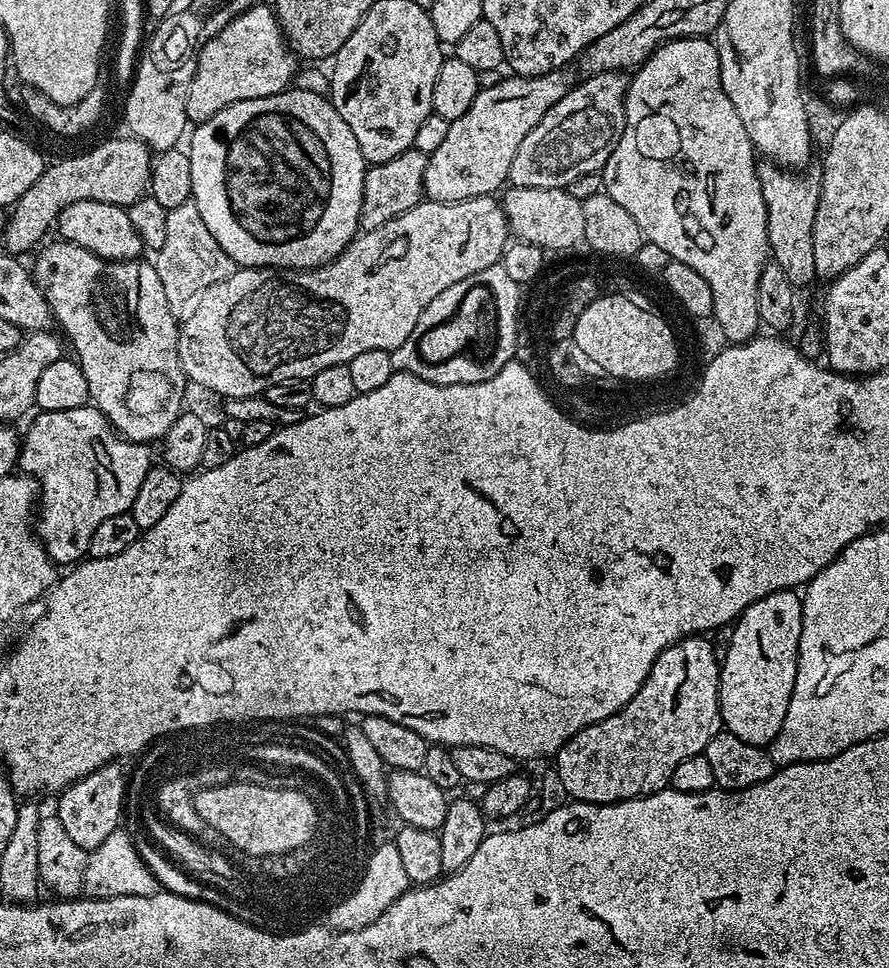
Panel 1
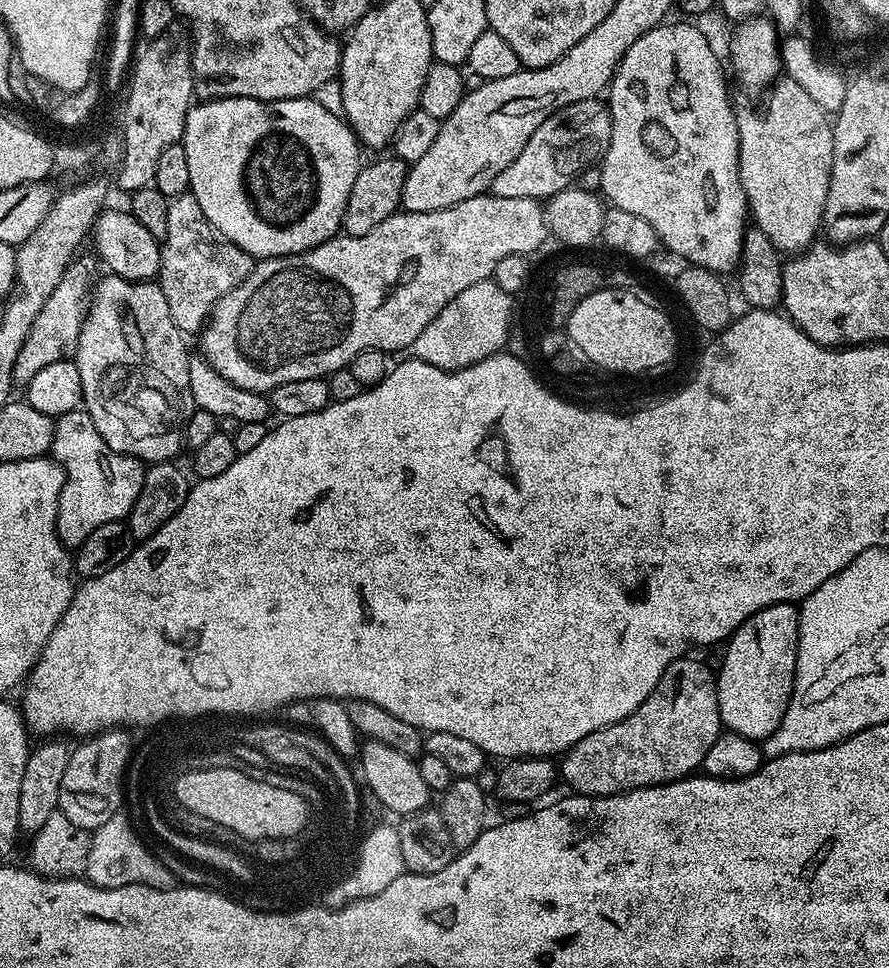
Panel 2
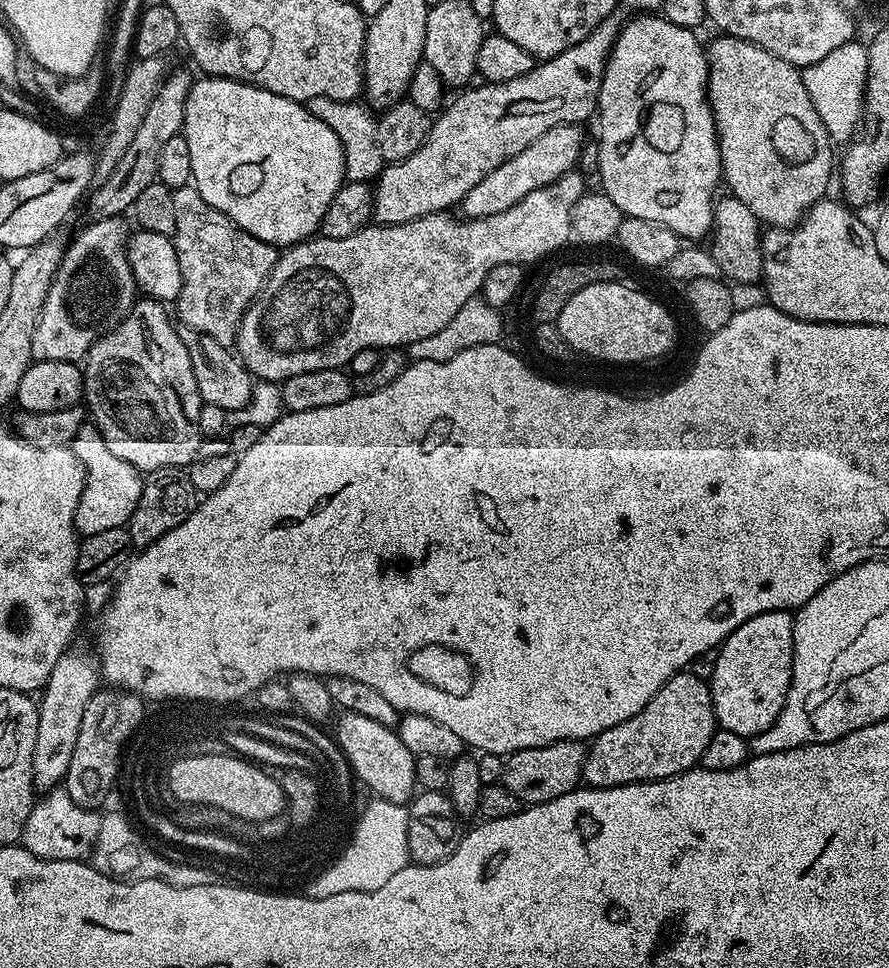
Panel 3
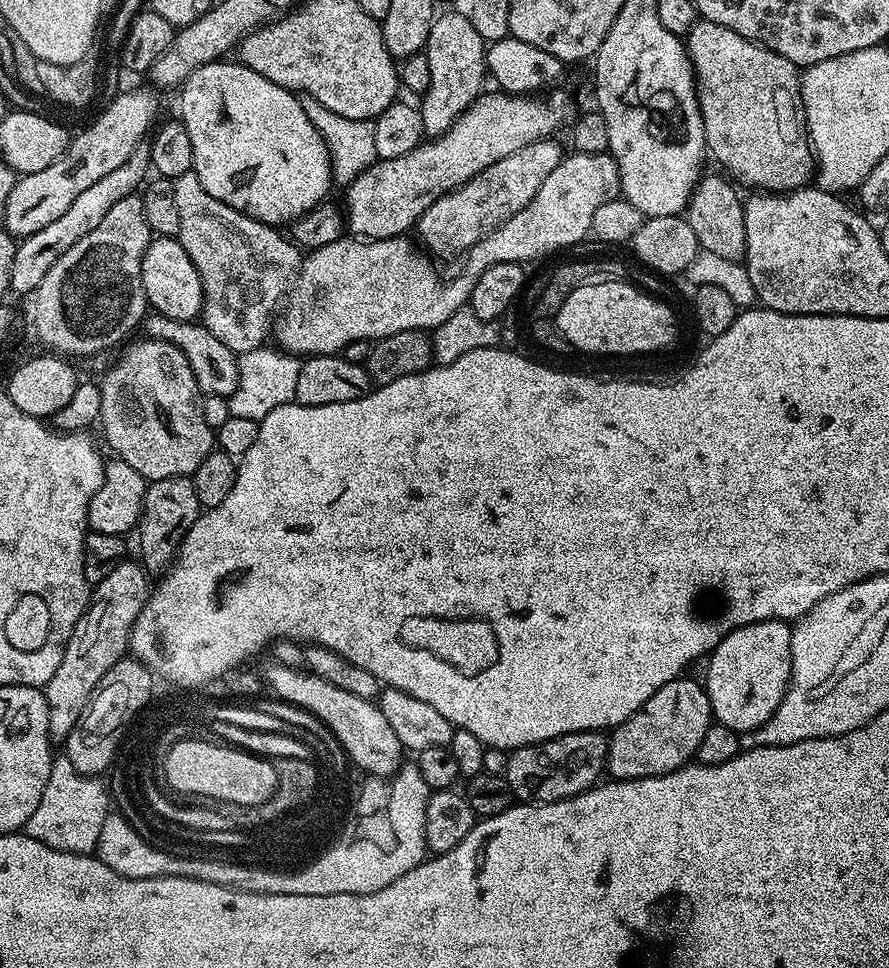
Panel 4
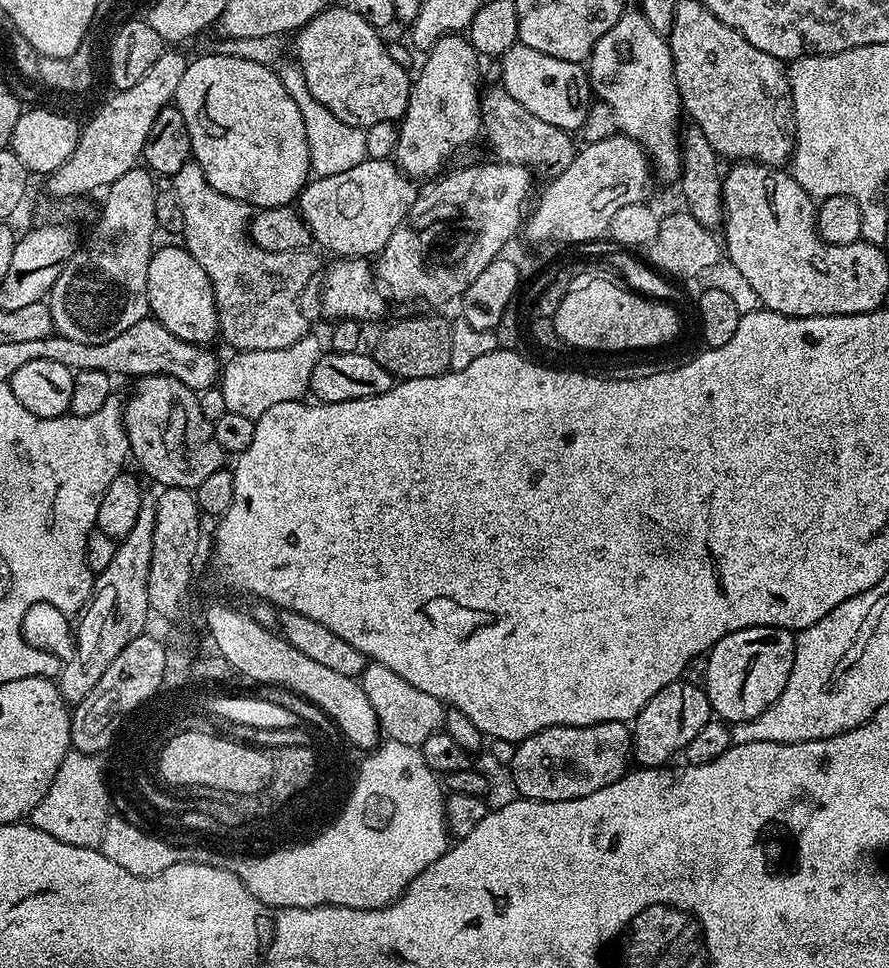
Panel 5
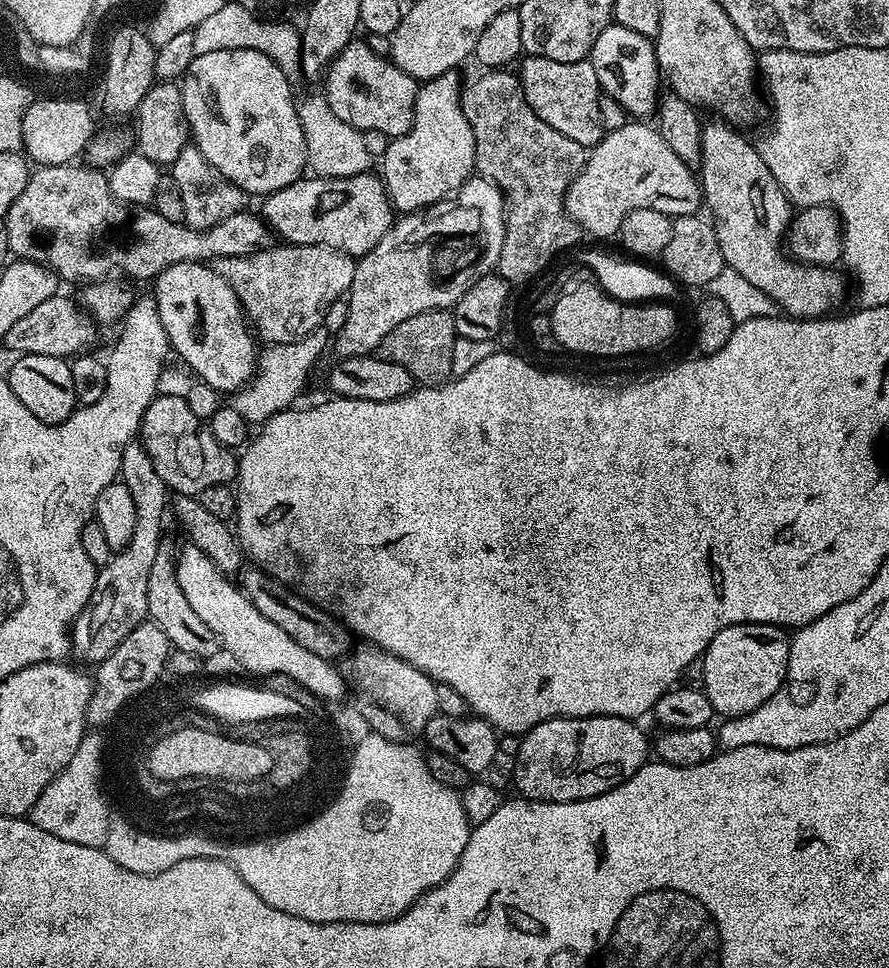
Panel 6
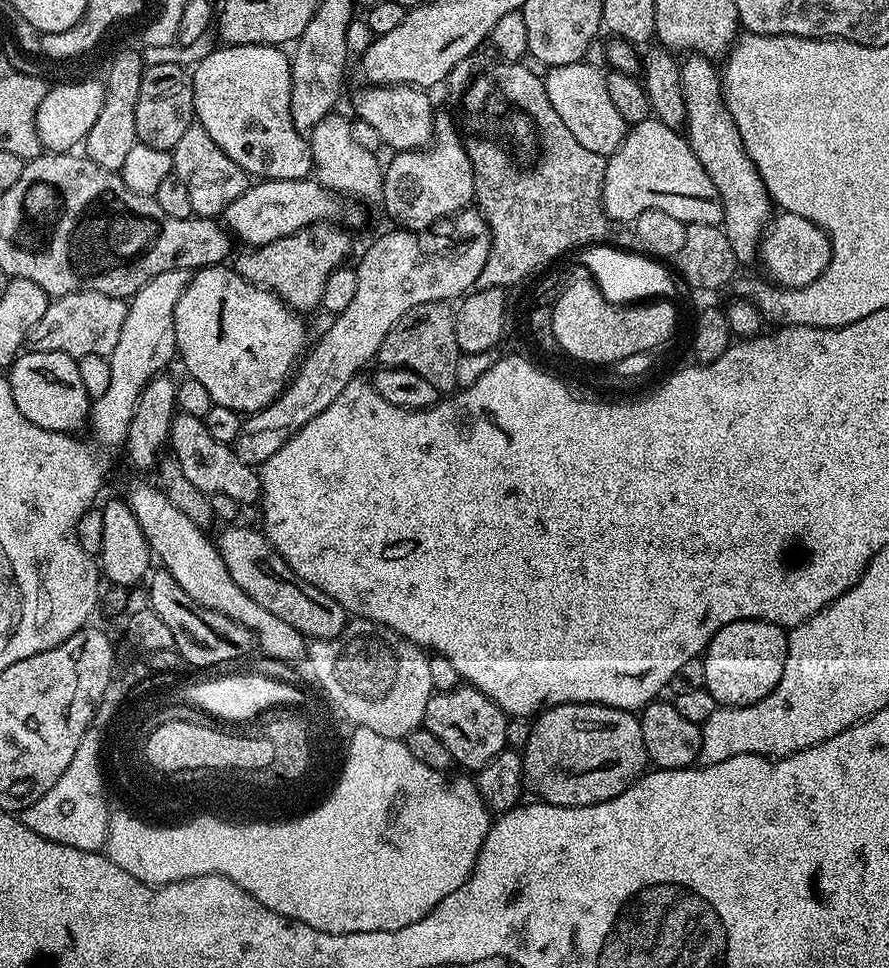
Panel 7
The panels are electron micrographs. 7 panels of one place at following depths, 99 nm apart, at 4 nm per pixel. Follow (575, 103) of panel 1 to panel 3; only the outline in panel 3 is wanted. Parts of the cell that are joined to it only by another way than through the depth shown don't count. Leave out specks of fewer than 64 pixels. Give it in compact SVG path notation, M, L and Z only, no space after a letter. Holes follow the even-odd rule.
M559 124L546 130L542 138L530 142L530 146L522 150L522 154L511 156L506 162L502 162L502 166L498 166L494 174L486 174L486 178L482 178L482 182L478 182L478 186L474 186L470 194L466 194L462 202L463 215L475 218L500 214L502 210L510 210L514 202L522 202L526 194L544 188L548 184L554 184L558 177L573 171L577 167L579 156L586 143L584 130L578 124Z

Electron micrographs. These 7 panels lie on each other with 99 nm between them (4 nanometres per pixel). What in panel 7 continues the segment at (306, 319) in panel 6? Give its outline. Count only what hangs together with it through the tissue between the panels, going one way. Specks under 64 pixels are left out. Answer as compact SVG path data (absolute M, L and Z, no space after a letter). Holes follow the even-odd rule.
M332 222L303 228L286 238L278 238L278 242L245 251L248 253L238 263L238 271L252 284L279 296L289 308L301 314L311 313L320 308L322 290L326 290L326 280L332 271L341 267L352 252L352 240L343 230Z

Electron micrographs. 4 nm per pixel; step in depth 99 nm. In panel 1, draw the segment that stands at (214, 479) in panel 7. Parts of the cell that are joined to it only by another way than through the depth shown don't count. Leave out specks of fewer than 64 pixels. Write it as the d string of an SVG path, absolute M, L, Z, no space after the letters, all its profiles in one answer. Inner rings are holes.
M53 240L53 244L45 243L35 253L36 265L31 265L30 271L52 310L55 323L64 327L63 335L66 340L68 335L67 343L70 348L72 343L76 351L74 359L82 374L86 374L91 403L124 439L139 444L163 441L170 426L174 426L180 413L185 411L186 377L178 358L178 316L170 302L166 302L166 290L162 290L155 263L148 261L147 264L144 258L104 260L70 240Z

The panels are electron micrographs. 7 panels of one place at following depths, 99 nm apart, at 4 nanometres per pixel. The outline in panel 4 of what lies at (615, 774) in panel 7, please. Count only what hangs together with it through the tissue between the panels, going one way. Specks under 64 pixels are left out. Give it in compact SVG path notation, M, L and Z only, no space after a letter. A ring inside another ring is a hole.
M575 732L511 749L503 777L517 801L526 804L553 804L587 792L605 775L607 767L608 736L604 732Z

